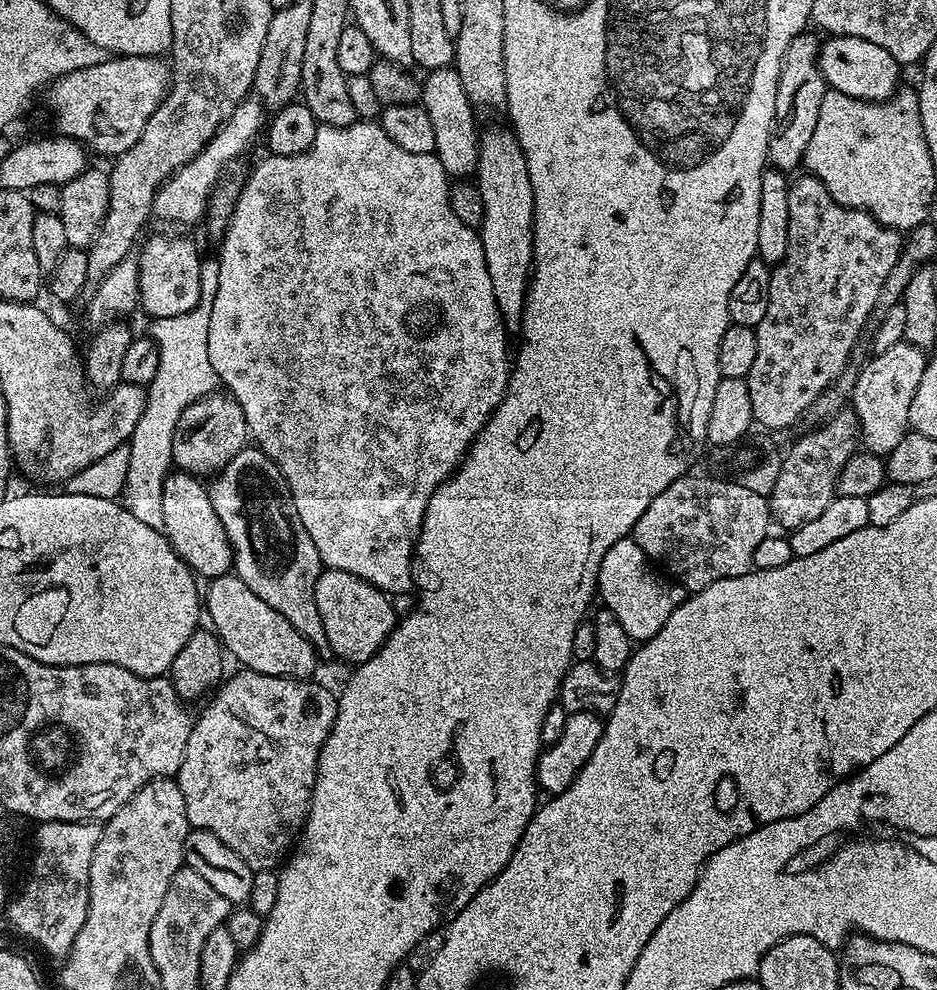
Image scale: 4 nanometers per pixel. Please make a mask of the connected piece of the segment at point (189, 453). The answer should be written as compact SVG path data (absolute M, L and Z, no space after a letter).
M213 394L188 404L180 412L178 426L172 435L172 462L179 471L197 478L215 477L243 448L249 447L250 437L246 414L231 394Z

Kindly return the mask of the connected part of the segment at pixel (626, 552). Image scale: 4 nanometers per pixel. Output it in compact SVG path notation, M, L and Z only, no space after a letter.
M631 538L614 542L614 546L610 546L610 550L606 550L606 558L602 558L598 570L596 587L599 599L604 599L603 607L612 612L614 618L618 618L618 622L622 622L622 630L626 630L626 634L633 642L643 642L654 638L654 634L658 634L658 630L662 630L662 626L666 626L666 618L670 618L670 614L674 614L674 610L678 610L678 606L686 599L686 590L683 586L657 571L642 550L642 546L638 546L638 542Z

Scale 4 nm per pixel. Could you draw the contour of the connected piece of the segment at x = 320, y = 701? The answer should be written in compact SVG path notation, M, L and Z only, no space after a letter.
M240 670L237 676L231 676L229 675L215 689L214 695L207 701L209 704L205 706L204 713L195 717L190 730L190 738L186 742L184 757L180 763L180 771L176 773L174 779L180 785L182 798L186 802L186 818L189 825L192 828L210 830L210 834L218 834L218 838L222 838L222 842L226 842L226 846L230 846L230 850L234 850L234 854L238 854L238 858L242 858L242 862L246 862L246 866L250 866L253 872L261 872L267 868L275 869L291 853L300 833L304 830L316 781L318 758L322 746L334 726L338 696L335 691L331 692L330 689L323 688L320 684L311 684L313 681L308 678L271 676L247 670Z

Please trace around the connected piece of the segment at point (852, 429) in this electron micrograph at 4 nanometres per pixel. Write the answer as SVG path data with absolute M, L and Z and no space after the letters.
M836 410L828 418L825 424L818 425L809 436L798 437L792 449L783 453L781 472L768 497L768 507L772 510L773 521L777 525L780 523L784 530L814 522L814 518L818 518L818 514L830 506L830 502L838 495L836 479L840 477L842 466L858 451L860 423L856 413Z

